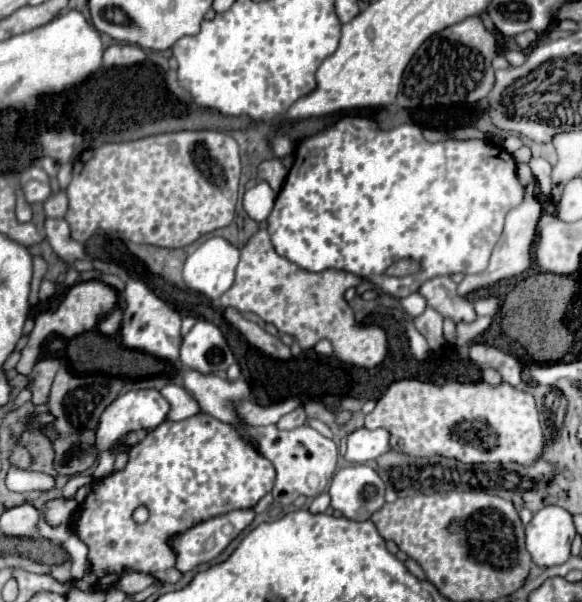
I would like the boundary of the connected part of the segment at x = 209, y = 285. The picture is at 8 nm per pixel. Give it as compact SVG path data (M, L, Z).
M208 238L184 264L184 282L210 300L220 298L234 282L240 250L226 238Z

